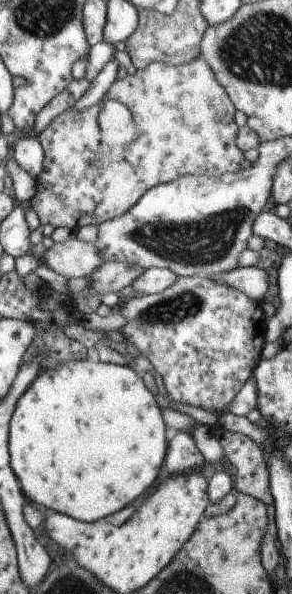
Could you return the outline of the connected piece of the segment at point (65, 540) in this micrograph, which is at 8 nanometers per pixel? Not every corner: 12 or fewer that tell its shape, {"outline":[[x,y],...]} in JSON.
{"outline":[[143,500],[93,523],[42,509],[43,529],[69,553],[79,535],[103,537],[127,520]]}

